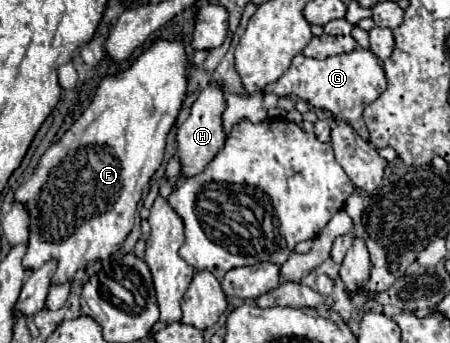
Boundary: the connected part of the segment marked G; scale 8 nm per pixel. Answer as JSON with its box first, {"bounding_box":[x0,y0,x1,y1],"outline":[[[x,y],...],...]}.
{"bounding_box":[265,50,387,140],"outline":[[[353,50],[349,54],[329,56],[325,60],[307,58],[303,54],[297,54],[289,66],[289,70],[273,84],[265,88],[265,92],[271,92],[275,96],[297,96],[311,106],[319,110],[327,110],[333,114],[335,120],[347,122],[353,126],[353,130],[361,132],[365,140],[369,140],[369,132],[363,122],[363,108],[379,98],[379,94],[387,88],[385,72],[379,66],[377,56],[371,50]]]}

